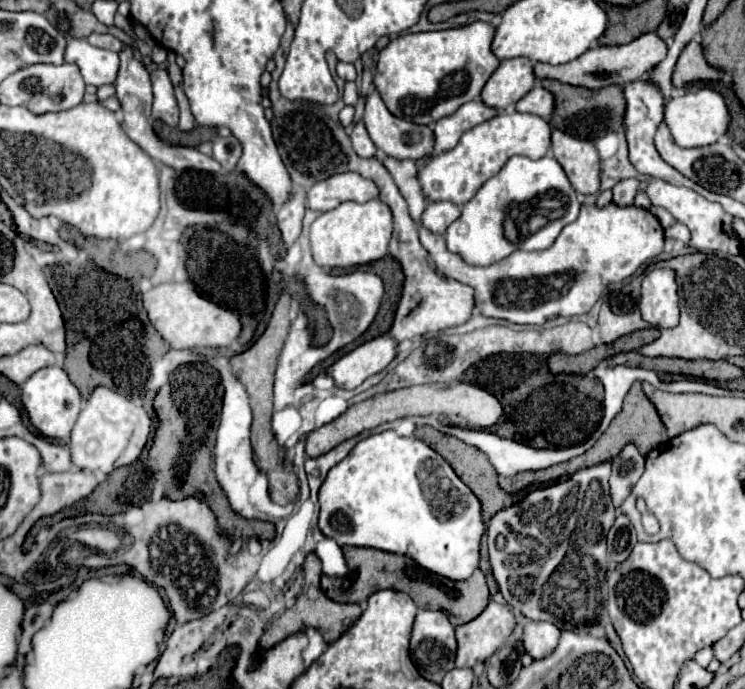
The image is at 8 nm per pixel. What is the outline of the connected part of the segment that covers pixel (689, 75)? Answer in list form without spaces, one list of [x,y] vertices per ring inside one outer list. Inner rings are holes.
[[[690,41],[686,45],[686,49],[682,51],[676,67],[674,67],[672,85],[674,87],[684,87],[684,85],[694,83],[694,81],[718,81],[720,77],[722,77],[722,71],[712,69],[706,63],[700,43]]]

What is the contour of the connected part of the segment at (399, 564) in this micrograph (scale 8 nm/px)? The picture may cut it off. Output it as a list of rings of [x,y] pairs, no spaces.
[[[348,547],[348,549],[344,549],[344,559],[346,559],[346,565],[348,565],[346,577],[322,575],[322,591],[332,601],[338,601],[338,603],[362,603],[374,591],[398,589],[398,591],[408,593],[420,609],[440,609],[440,611],[444,611],[452,625],[462,625],[466,621],[472,621],[488,605],[486,577],[480,569],[476,569],[470,579],[452,581],[452,579],[434,575],[434,573],[422,569],[410,557],[386,553],[386,551],[380,551],[380,549]]]

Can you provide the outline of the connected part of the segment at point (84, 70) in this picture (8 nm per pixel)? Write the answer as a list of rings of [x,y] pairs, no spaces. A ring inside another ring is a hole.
[[[70,39],[64,61],[78,65],[84,81],[96,87],[114,83],[118,71],[118,55],[114,51],[94,47],[86,39]]]

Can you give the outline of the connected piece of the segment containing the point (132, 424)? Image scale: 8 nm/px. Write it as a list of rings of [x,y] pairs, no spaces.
[[[96,387],[70,435],[70,459],[78,469],[112,473],[138,459],[152,431],[152,419],[144,411],[140,395],[118,395],[108,387]]]

